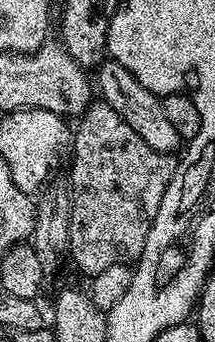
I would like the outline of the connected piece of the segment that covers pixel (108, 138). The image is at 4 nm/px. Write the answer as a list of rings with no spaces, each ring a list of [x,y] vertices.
[[[94,100],[85,108],[76,125],[71,137],[73,166],[69,169],[69,181],[67,180],[73,198],[68,252],[71,257],[73,253],[74,263],[86,275],[116,265],[132,266],[141,258],[143,243],[147,243],[147,231],[155,211],[159,211],[159,203],[163,203],[163,191],[167,191],[173,174],[177,171],[177,161],[168,153],[147,147],[147,143],[143,143],[143,139],[139,139],[139,135],[135,135],[135,131],[131,131],[127,123],[123,123],[119,111],[112,109],[106,101]]]

